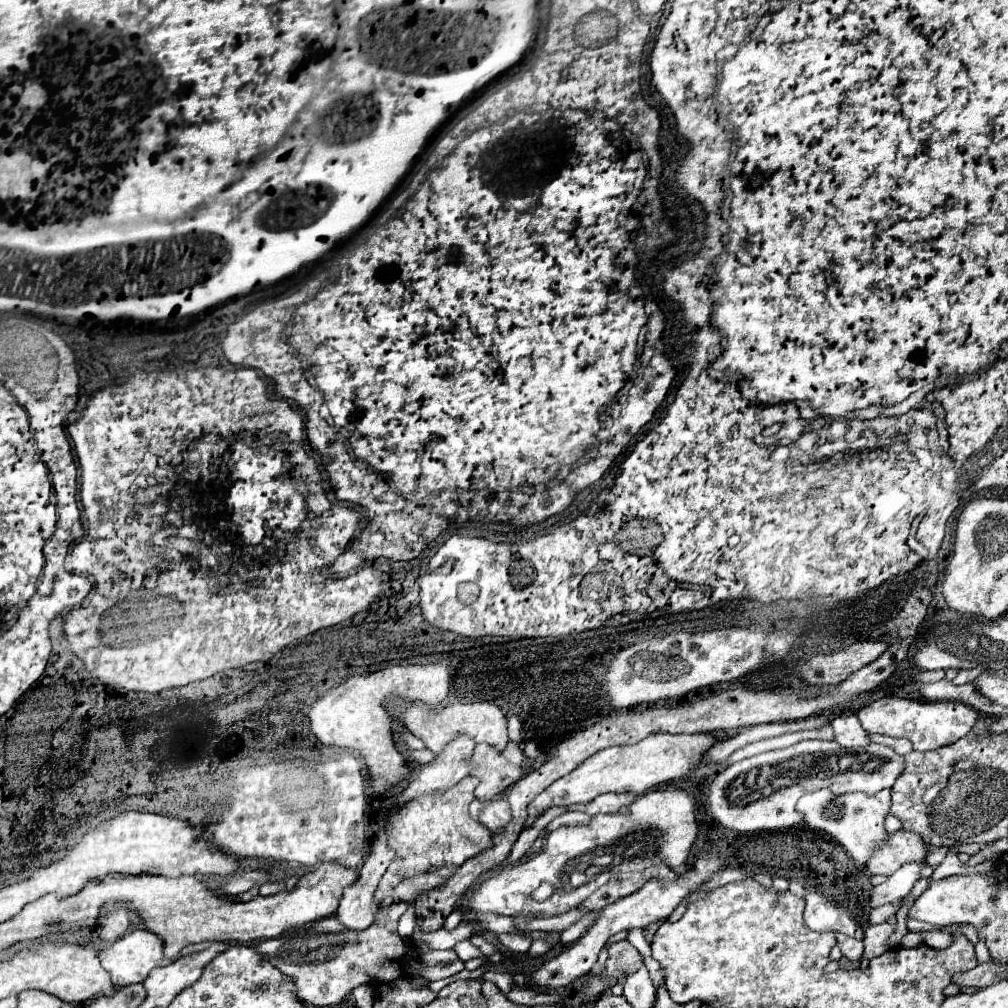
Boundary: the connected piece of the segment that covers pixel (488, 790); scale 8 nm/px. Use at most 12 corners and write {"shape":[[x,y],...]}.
{"shape":[[476,744],[470,776],[480,780],[480,802],[492,800],[522,778],[488,744]]}

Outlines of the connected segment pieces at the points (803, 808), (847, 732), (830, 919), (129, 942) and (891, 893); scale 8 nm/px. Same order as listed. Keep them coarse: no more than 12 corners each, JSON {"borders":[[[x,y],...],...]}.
{"borders":[[[890,790],[802,796],[804,824],[858,864],[888,840]],[[856,714],[832,722],[836,742],[844,748],[870,744]],[[806,894],[804,922],[816,932],[864,938],[822,894]],[[132,930],[100,954],[118,988],[164,966],[164,940]],[[904,864],[884,884],[872,888],[870,906],[904,898],[922,864]]]}

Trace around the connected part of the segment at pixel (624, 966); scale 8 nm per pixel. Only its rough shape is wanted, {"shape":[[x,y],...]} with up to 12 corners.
{"shape":[[628,942],[610,944],[606,972],[614,968],[632,974],[642,956]]}

